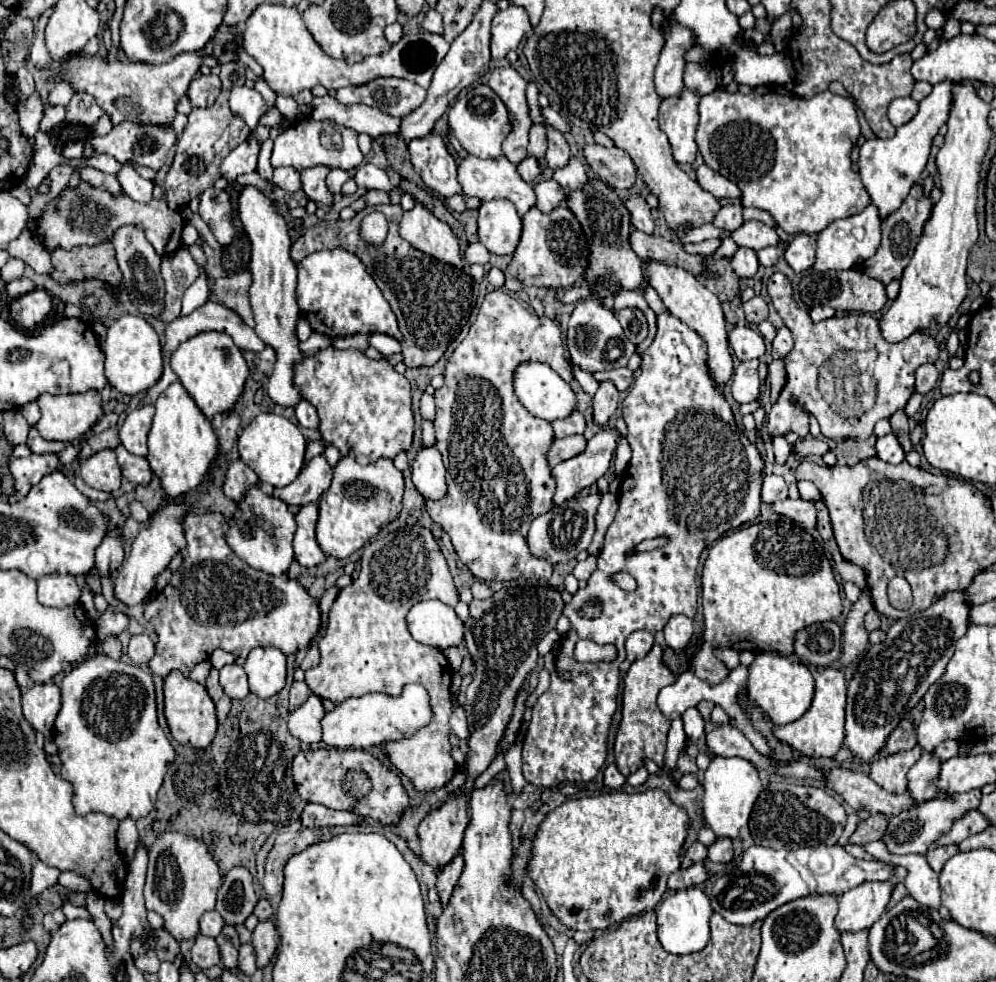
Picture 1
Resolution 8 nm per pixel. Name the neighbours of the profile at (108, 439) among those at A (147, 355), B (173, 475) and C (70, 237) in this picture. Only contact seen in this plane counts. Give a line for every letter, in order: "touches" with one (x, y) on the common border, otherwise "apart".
A: apart
B: apart
C: apart

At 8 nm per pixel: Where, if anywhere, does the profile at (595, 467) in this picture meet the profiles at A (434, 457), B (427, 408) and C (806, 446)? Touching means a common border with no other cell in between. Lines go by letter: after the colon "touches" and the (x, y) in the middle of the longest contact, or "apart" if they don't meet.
A: apart
B: apart
C: apart

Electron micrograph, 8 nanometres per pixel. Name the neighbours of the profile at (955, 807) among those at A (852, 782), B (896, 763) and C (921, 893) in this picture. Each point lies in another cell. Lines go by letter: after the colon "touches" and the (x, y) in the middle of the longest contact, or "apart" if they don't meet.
A: touches (903, 810)
B: apart
C: touches (898, 853)

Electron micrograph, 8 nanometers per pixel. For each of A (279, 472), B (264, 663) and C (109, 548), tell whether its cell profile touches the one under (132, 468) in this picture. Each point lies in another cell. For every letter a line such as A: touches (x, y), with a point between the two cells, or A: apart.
A: apart
B: apart
C: apart

